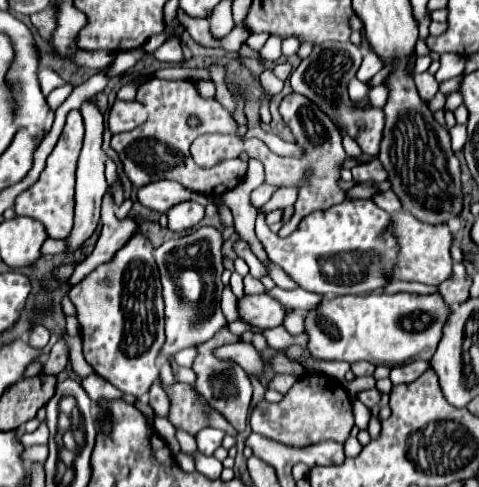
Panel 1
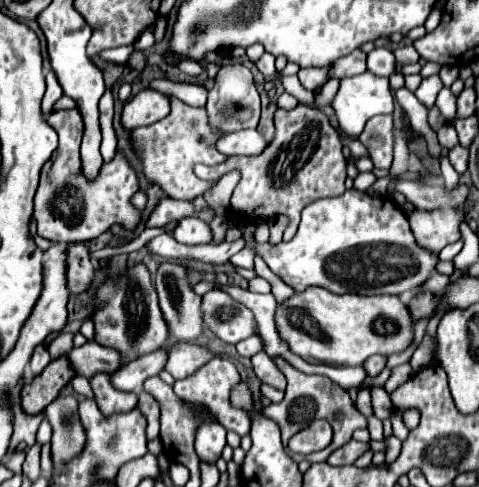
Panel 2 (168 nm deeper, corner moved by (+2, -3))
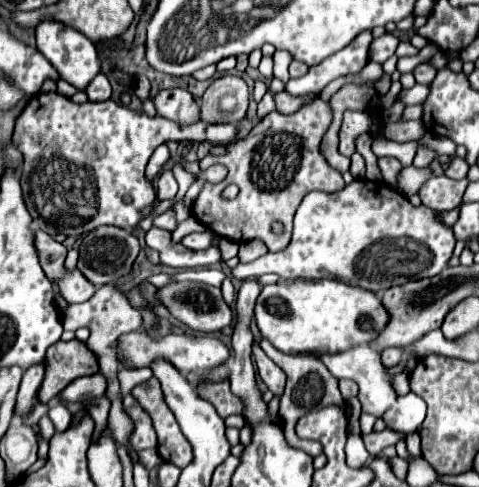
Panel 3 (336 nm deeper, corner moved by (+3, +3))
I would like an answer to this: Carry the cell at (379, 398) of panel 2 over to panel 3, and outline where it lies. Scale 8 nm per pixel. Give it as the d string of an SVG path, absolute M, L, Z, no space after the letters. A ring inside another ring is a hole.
M410 392L406 396L398 396L394 408L390 408L384 414L384 422L392 430L410 434L420 428L424 416L426 416L426 404L414 392Z

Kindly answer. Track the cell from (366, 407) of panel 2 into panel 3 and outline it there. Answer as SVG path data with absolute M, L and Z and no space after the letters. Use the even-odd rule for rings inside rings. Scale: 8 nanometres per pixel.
M356 346L342 354L324 354L322 362L326 362L326 366L332 370L336 378L348 378L358 384L358 400L360 400L362 412L382 418L382 414L394 406L398 394L392 386L392 376L388 374L388 368L382 364L380 354L376 350L370 350L370 346Z

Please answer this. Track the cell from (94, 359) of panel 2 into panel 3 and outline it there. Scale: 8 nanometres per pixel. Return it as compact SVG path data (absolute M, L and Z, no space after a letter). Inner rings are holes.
M130 332L130 334L124 334L120 338L118 350L124 354L124 358L130 362L132 368L150 366L150 362L154 362L156 358L166 358L184 374L218 368L218 366L226 364L228 358L230 358L230 348L222 340L210 338L210 336L184 336L184 334L146 336L146 334L140 334L140 332Z

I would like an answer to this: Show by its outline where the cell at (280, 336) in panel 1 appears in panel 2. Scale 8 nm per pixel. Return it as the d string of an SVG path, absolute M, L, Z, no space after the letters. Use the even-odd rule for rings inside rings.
M251 336L251 338L243 340L243 342L237 342L237 352L241 356L245 356L245 358L255 356L261 348L263 348L263 344L261 344L261 338L259 336Z

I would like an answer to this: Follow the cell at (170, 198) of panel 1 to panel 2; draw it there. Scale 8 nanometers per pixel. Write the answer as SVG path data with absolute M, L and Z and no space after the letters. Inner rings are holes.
M163 196L155 210L151 212L149 220L147 220L147 226L149 228L161 228L169 222L175 222L175 220L181 220L183 216L191 216L195 212L195 204L193 200L175 200L175 198L169 198L169 196Z

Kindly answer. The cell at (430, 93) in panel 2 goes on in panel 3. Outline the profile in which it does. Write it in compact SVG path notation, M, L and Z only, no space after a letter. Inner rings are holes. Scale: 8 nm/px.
M414 84L412 88L408 90L400 90L398 96L396 96L396 102L402 102L406 106L410 104L422 104L426 100L426 94L428 94L428 86L422 86L422 84Z

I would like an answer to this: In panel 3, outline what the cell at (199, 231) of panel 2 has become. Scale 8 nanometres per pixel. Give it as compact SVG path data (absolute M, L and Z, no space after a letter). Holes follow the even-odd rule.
M196 232L196 234L188 234L182 244L188 250L206 250L210 246L210 232Z

